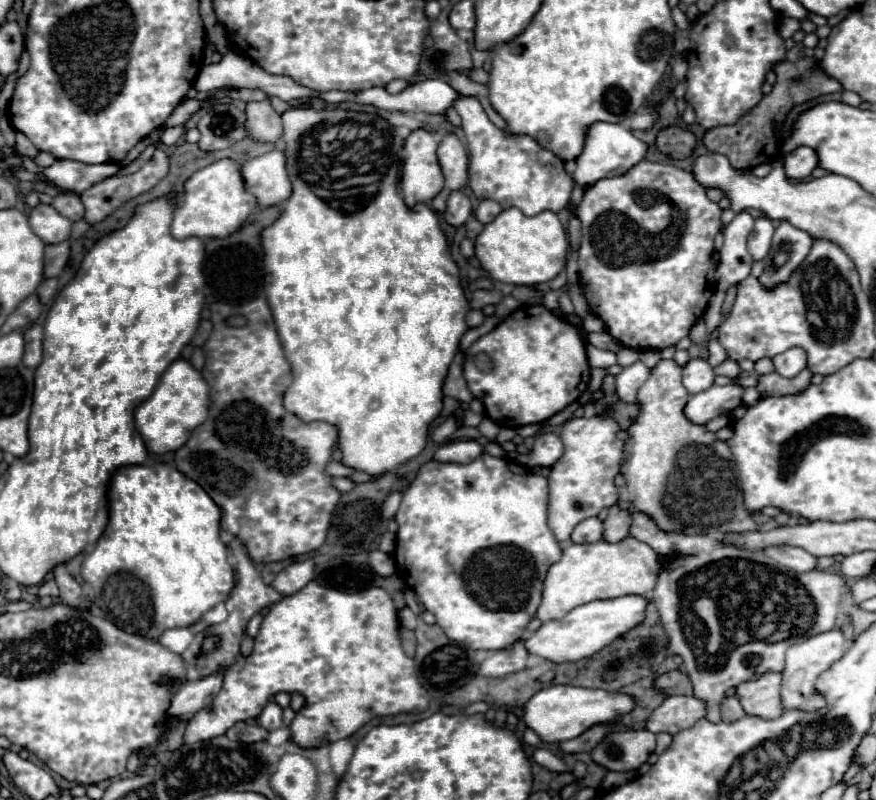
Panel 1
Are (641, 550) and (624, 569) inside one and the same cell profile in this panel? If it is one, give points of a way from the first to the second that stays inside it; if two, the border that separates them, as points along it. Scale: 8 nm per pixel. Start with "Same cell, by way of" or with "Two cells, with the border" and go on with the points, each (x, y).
Same cell, by way of (629, 558)

